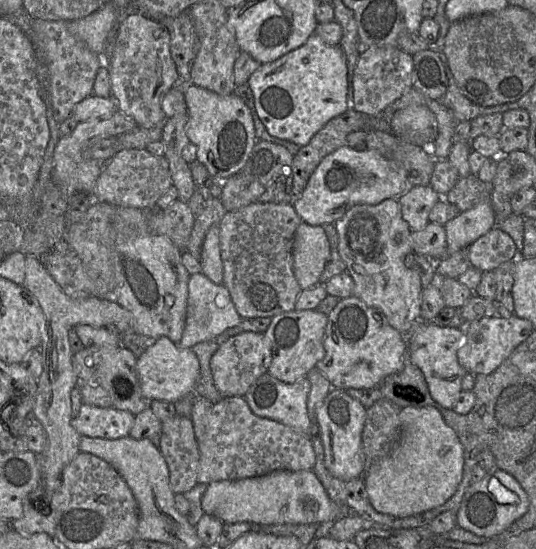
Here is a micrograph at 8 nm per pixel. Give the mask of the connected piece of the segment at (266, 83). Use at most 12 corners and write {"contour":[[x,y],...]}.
{"contour":[[313,33],[247,82],[268,133],[303,147],[347,110],[342,49]]}

